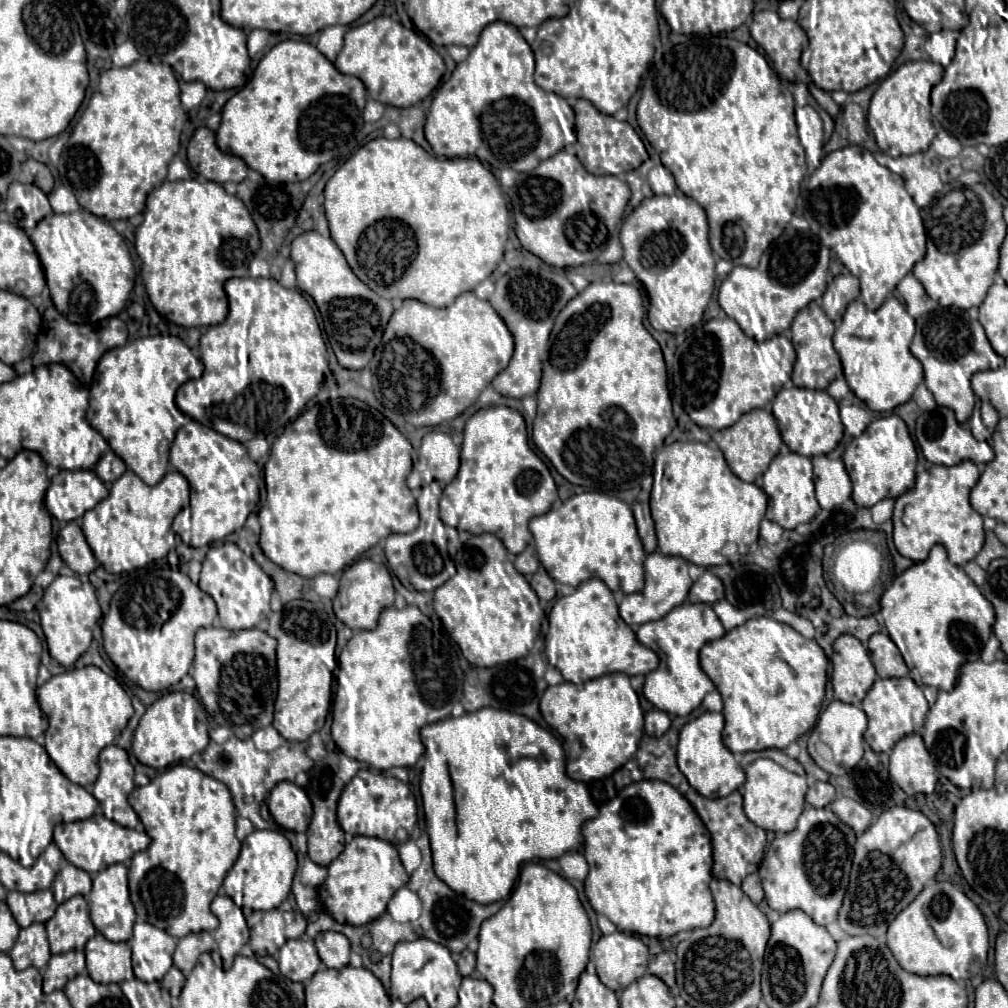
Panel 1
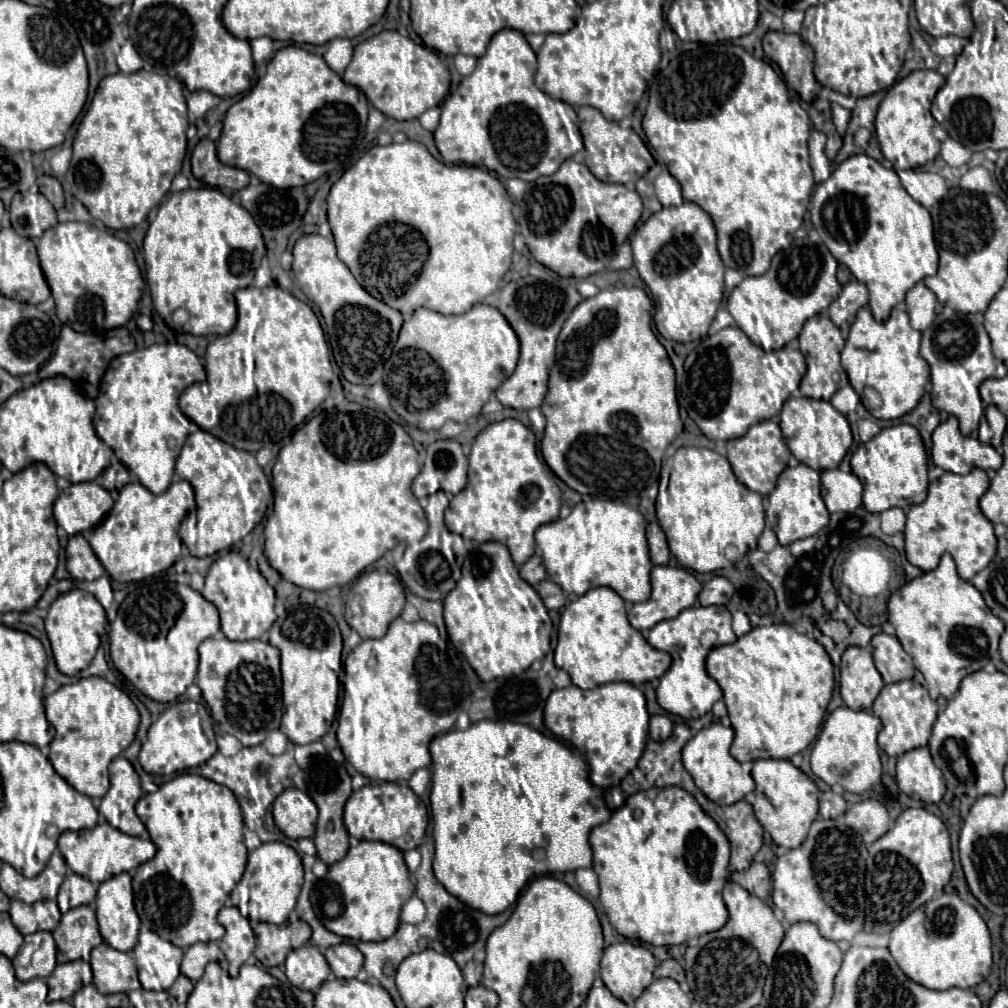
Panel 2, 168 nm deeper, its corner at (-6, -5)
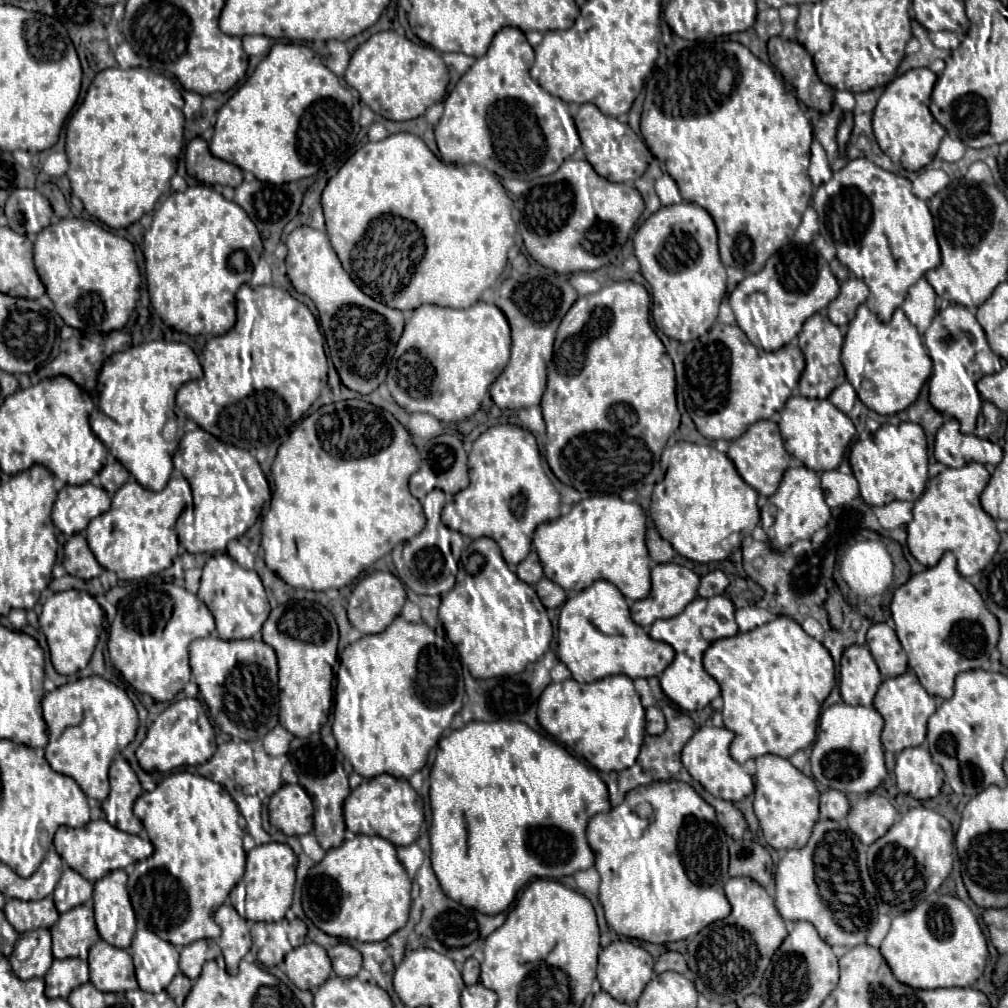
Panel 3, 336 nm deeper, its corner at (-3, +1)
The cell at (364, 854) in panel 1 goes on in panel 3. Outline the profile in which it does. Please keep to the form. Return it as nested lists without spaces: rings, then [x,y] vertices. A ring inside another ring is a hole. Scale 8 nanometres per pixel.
[[[358,834],[354,840],[344,840],[340,846],[330,848],[326,856],[310,868],[302,888],[302,908],[304,914],[314,922],[314,926],[330,936],[358,942],[380,942],[406,926],[412,904],[410,886],[412,880],[408,878],[404,866],[396,856],[394,844],[384,840],[382,836]]]

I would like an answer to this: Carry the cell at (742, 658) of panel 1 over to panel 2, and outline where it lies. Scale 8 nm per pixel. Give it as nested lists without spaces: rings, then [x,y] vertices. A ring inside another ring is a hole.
[[[789,624],[759,626],[733,644],[713,648],[707,656],[707,672],[723,690],[735,730],[731,756],[739,762],[791,758],[803,752],[821,730],[821,710],[825,718],[835,686],[825,648]]]

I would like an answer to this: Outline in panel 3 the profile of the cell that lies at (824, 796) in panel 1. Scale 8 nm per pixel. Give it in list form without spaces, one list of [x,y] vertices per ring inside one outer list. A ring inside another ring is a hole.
[[[826,790],[820,796],[820,816],[822,818],[842,820],[842,818],[846,818],[848,810],[850,810],[848,798],[840,790]]]

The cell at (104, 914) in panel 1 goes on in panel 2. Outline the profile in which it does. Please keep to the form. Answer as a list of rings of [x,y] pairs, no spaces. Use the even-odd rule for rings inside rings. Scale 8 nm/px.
[[[121,872],[101,882],[95,902],[103,940],[121,952],[131,952],[137,944],[137,932],[141,924],[133,906],[131,876]]]

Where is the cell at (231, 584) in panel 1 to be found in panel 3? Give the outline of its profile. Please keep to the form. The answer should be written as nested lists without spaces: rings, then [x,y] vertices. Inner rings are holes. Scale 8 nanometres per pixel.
[[[214,554],[202,568],[198,598],[208,606],[216,620],[216,630],[222,640],[252,638],[262,630],[270,614],[270,604],[260,576],[254,570],[244,570],[228,554]]]

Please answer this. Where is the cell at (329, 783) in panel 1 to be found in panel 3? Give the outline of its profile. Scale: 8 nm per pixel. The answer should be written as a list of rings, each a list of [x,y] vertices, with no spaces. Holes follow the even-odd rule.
[[[310,736],[310,738],[302,738],[292,742],[292,748],[288,752],[288,758],[294,766],[294,772],[300,780],[300,786],[310,794],[312,802],[314,802],[314,836],[320,842],[320,846],[324,850],[330,850],[334,846],[340,846],[344,840],[344,816],[342,816],[342,806],[346,796],[350,794],[350,786],[348,786],[348,776],[342,768],[342,760],[336,758],[336,754],[332,754],[318,736]]]

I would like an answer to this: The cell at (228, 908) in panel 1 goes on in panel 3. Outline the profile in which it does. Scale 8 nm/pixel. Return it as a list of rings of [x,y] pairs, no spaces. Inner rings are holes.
[[[222,904],[216,910],[214,920],[222,928],[222,934],[216,942],[222,948],[226,970],[230,974],[238,974],[238,962],[246,956],[246,952],[252,946],[250,924],[244,918],[240,918],[230,904]]]

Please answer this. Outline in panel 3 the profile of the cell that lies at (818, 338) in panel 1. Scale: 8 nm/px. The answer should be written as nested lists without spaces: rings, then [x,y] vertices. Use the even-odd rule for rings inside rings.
[[[814,314],[806,320],[802,332],[798,334],[798,346],[804,352],[806,368],[800,376],[800,394],[806,398],[828,398],[830,392],[846,380],[844,368],[840,364],[840,350],[844,344],[844,336],[840,334],[838,326],[834,326],[824,314]]]

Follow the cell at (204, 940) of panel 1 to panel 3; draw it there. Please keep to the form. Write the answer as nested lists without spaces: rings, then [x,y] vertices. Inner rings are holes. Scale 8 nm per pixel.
[[[198,940],[198,942],[192,942],[190,946],[184,946],[182,952],[180,952],[180,970],[192,982],[202,972],[202,964],[206,962],[206,950],[208,950],[208,942],[206,940]]]

